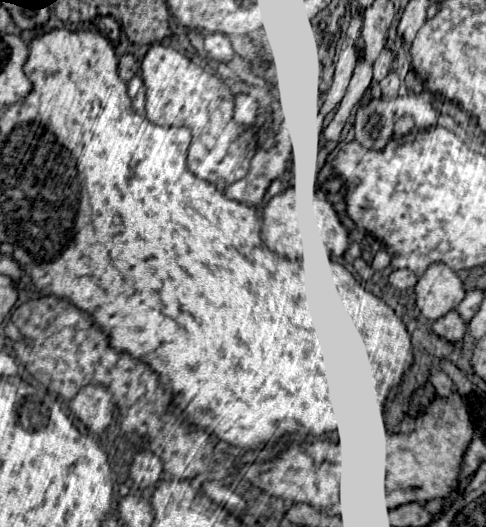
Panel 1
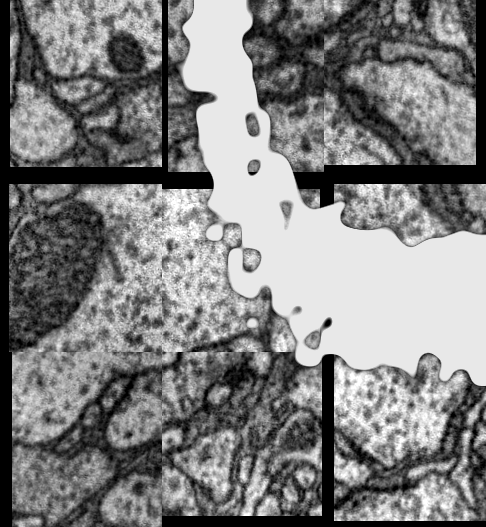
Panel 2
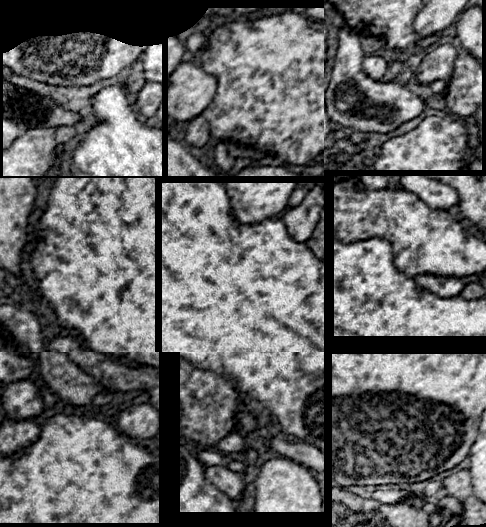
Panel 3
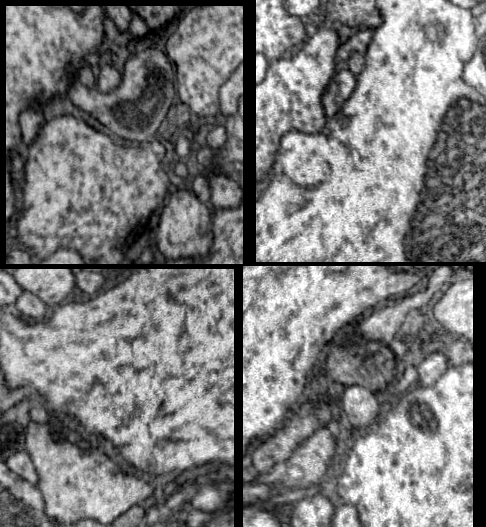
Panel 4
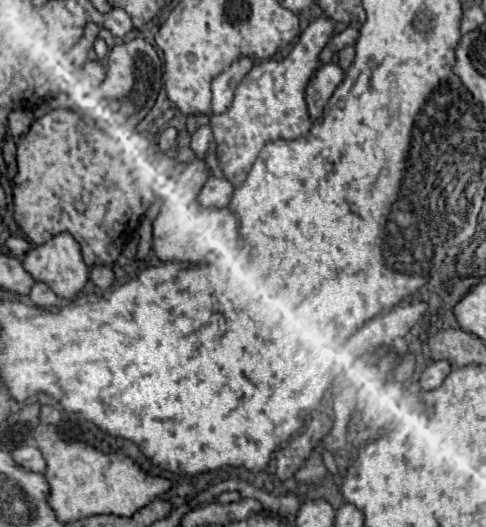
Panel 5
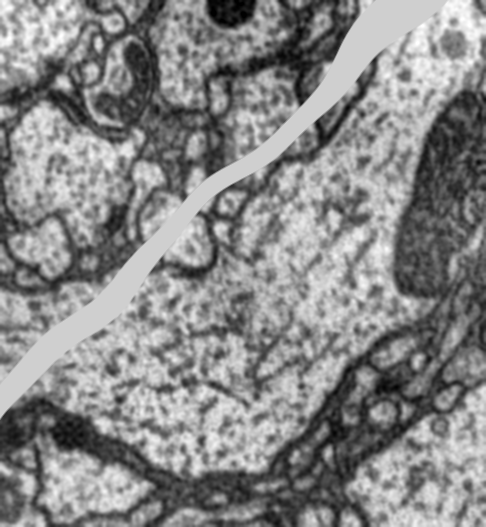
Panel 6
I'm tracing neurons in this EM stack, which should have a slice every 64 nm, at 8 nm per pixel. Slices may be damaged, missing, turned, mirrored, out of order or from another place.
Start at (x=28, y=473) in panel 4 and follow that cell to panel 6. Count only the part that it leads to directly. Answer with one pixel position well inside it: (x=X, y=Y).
(x=24, y=456)

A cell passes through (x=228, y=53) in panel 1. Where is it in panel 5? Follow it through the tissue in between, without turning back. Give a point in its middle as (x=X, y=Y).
(x=224, y=87)

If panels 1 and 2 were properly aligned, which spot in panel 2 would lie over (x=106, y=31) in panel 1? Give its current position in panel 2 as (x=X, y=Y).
(x=57, y=445)

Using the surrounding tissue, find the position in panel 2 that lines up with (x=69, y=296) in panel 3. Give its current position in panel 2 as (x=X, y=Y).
(x=323, y=110)

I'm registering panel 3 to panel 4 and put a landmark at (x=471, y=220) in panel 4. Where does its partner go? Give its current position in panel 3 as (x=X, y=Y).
(x=350, y=454)

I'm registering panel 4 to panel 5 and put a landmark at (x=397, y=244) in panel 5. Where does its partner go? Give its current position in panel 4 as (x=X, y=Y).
(x=418, y=244)

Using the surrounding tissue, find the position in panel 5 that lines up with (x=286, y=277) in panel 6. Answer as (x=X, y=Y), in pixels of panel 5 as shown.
(x=269, y=263)

